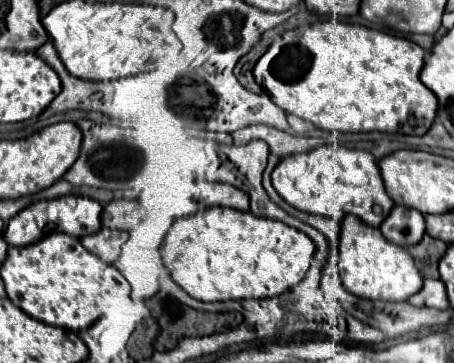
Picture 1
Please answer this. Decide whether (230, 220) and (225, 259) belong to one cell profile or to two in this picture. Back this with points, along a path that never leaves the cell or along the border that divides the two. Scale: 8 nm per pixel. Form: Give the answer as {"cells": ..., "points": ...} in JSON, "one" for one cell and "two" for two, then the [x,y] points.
{"cells":"one","points":[[234,240]]}

